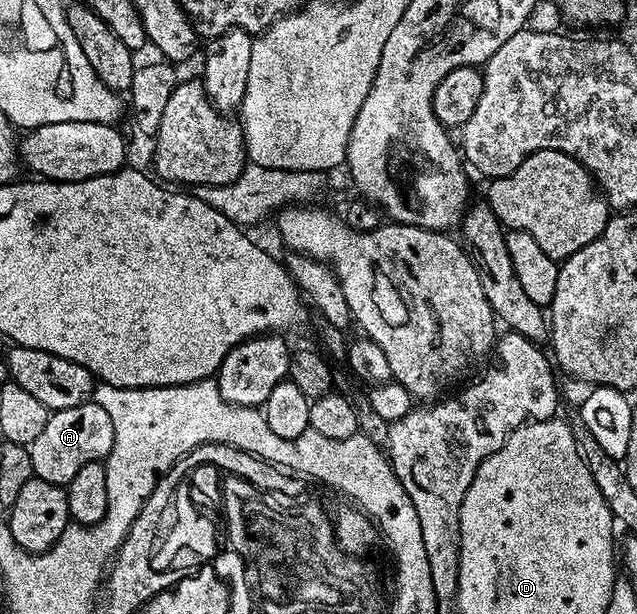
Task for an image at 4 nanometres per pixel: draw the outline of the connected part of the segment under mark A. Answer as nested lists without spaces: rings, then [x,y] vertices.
[[[98,401],[74,405],[74,409],[51,412],[42,434],[34,437],[28,447],[33,476],[42,481],[66,485],[78,473],[78,469],[82,469],[82,465],[107,460],[114,445],[115,430],[116,426],[110,425],[110,413],[106,413]]]

